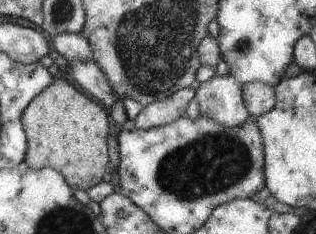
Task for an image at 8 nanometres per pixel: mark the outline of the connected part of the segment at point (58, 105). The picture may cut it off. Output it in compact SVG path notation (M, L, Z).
M53 79L39 92L21 114L26 135L24 166L32 169L50 167L64 177L73 190L88 190L108 172L108 110L86 98L64 79Z

